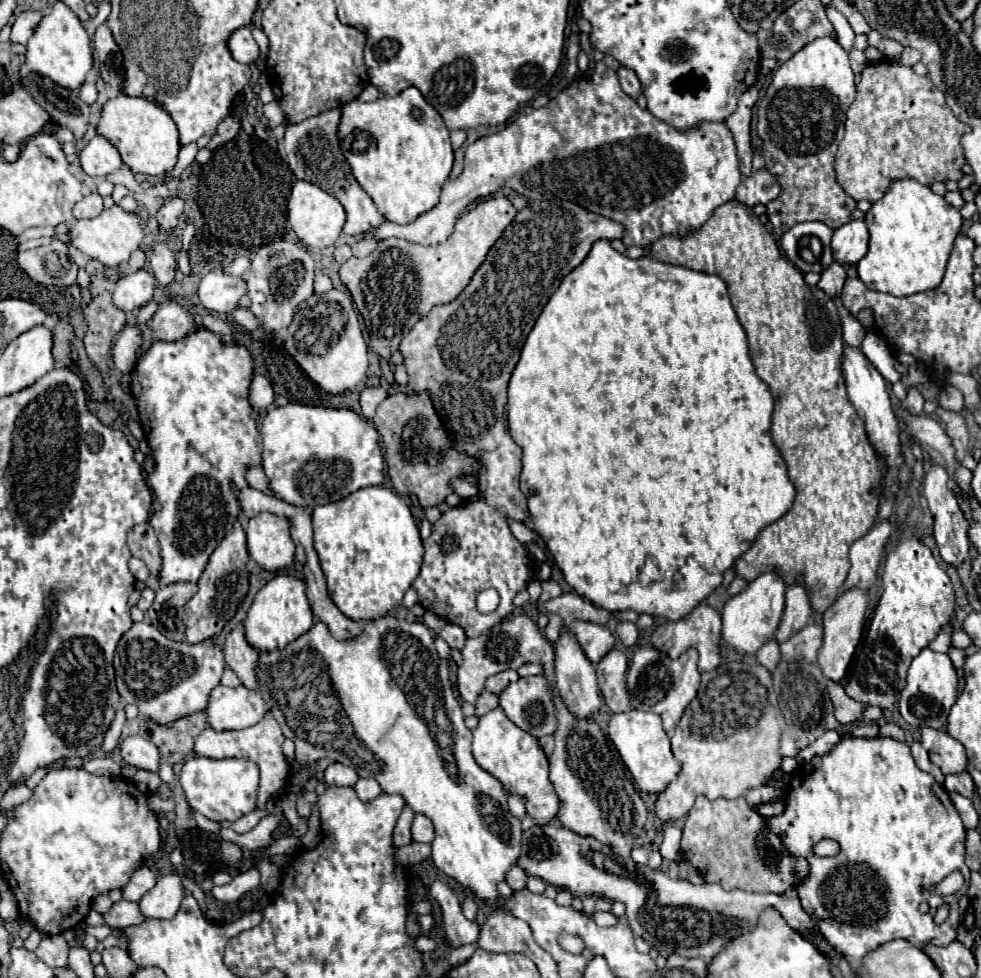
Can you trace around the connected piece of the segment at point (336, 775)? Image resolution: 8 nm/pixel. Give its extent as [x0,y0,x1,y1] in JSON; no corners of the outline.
[323,763,359,787]

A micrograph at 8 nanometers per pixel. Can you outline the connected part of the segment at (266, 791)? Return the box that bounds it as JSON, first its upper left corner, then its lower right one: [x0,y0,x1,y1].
[195,713,291,809]

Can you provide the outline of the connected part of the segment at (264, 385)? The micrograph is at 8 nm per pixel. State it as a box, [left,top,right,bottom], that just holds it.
[249,373,273,411]

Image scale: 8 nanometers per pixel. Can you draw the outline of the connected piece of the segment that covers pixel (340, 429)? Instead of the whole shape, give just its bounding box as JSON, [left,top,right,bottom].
[261,403,383,507]

